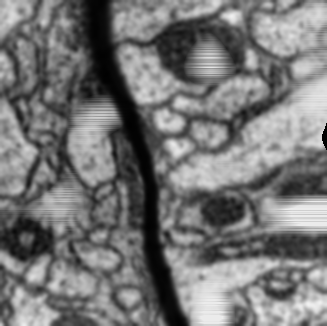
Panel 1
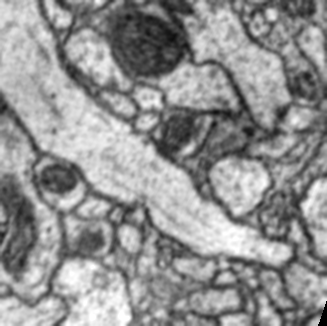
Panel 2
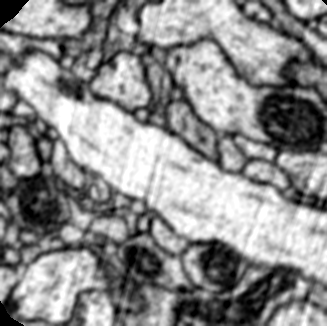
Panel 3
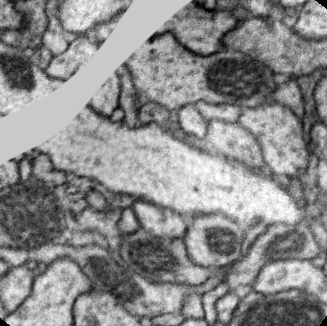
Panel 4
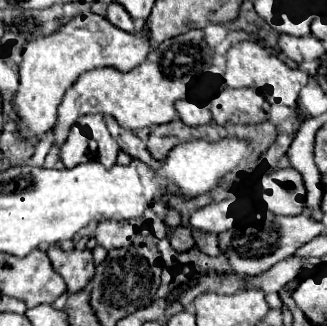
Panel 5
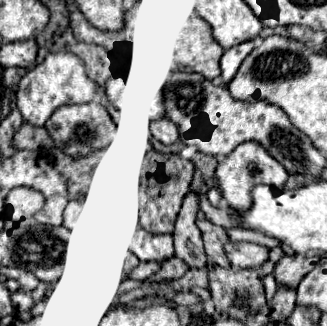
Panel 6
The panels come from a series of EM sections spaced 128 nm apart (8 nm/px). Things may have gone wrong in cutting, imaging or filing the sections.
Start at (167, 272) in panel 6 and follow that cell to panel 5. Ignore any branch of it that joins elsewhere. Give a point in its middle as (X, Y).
(181, 239)

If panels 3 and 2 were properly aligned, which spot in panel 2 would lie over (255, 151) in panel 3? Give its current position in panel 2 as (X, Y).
(146, 100)

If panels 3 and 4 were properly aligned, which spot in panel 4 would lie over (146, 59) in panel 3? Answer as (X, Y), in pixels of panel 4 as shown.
(97, 38)

